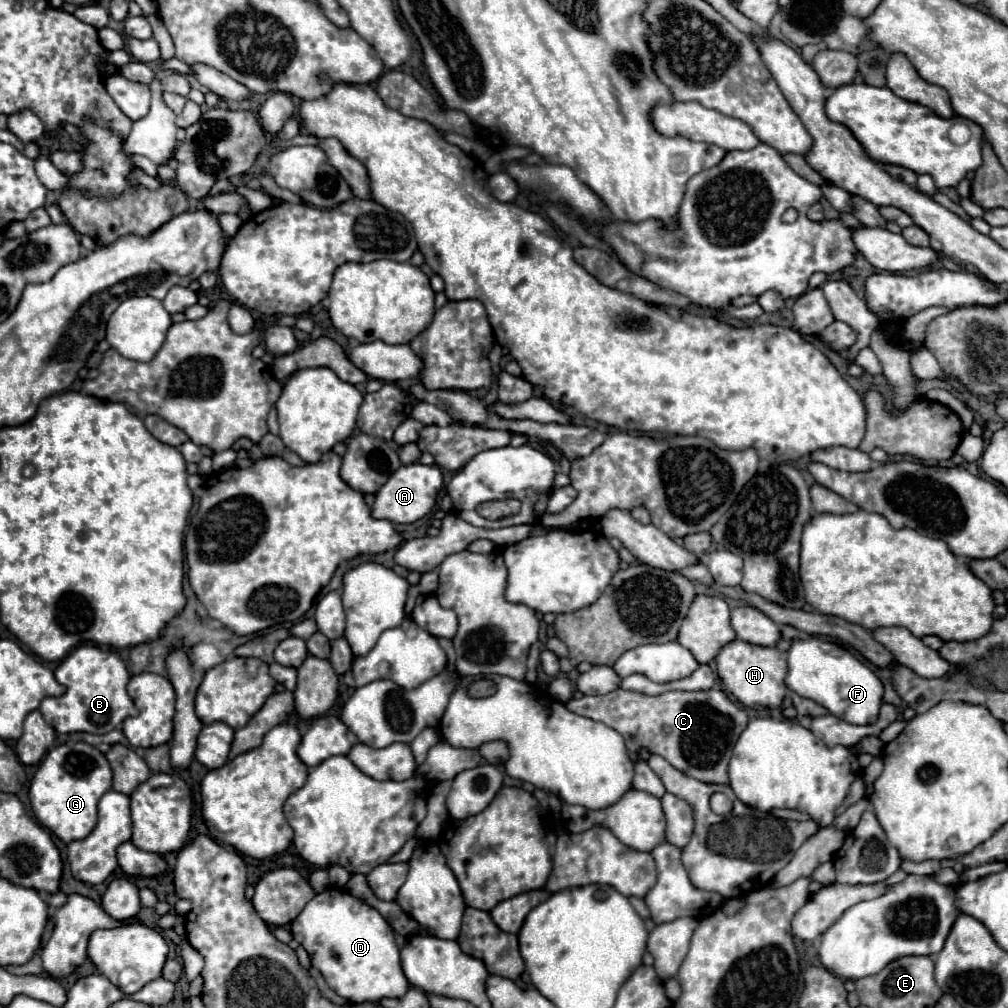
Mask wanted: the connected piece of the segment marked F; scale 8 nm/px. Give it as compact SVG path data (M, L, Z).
M821 638L795 640L787 652L789 672L785 684L795 694L815 700L833 716L851 724L871 724L883 704L883 684L871 668L857 660L849 650Z

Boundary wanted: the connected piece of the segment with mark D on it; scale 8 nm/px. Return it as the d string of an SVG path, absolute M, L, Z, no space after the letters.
M329 886L315 894L289 924L289 930L307 950L311 964L323 974L325 982L345 1000L355 1004L379 1002L381 998L401 998L409 990L393 928L373 906L347 894L345 888Z

